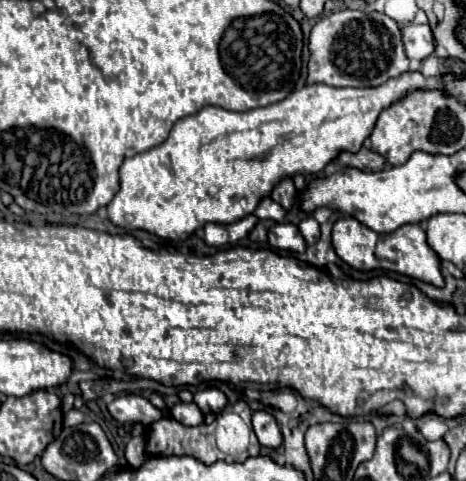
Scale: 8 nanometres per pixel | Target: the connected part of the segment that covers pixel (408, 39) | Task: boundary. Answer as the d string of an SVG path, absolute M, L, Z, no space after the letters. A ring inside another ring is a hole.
M408 24L402 28L402 42L406 56L410 60L420 62L422 58L430 56L434 52L434 40L432 32L426 24Z

